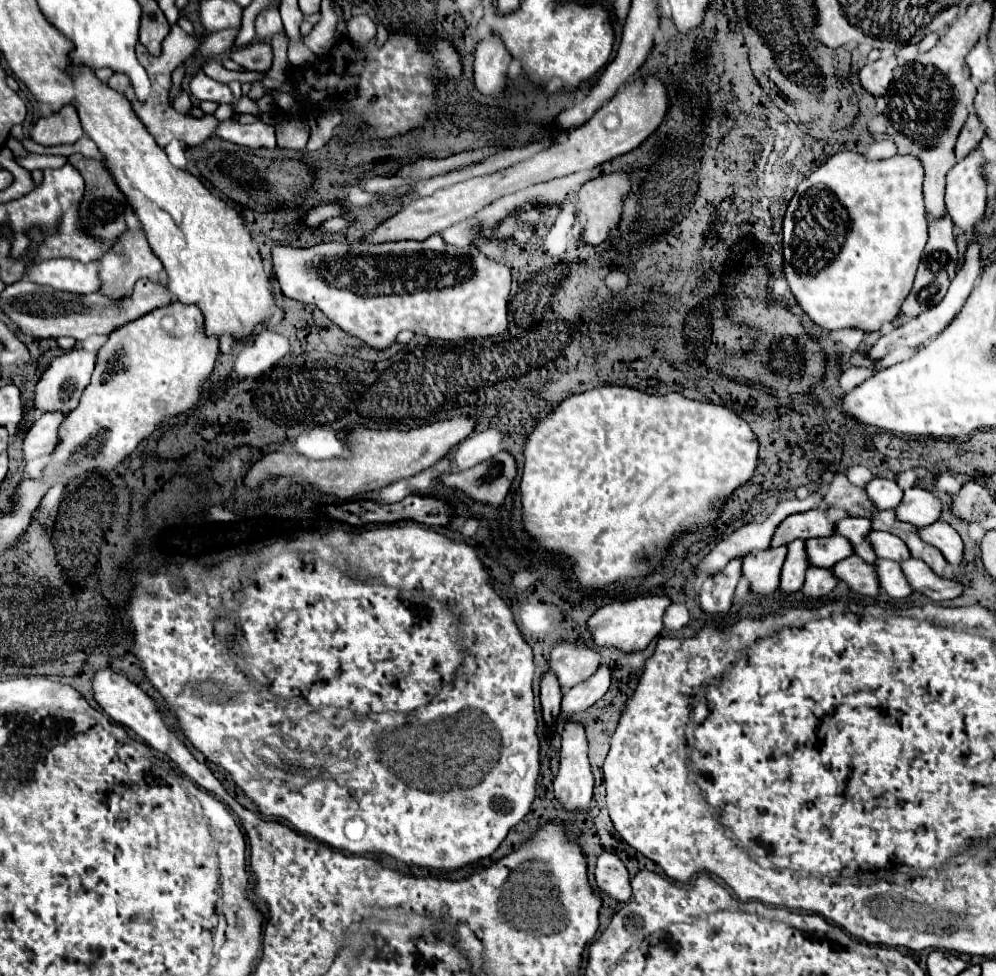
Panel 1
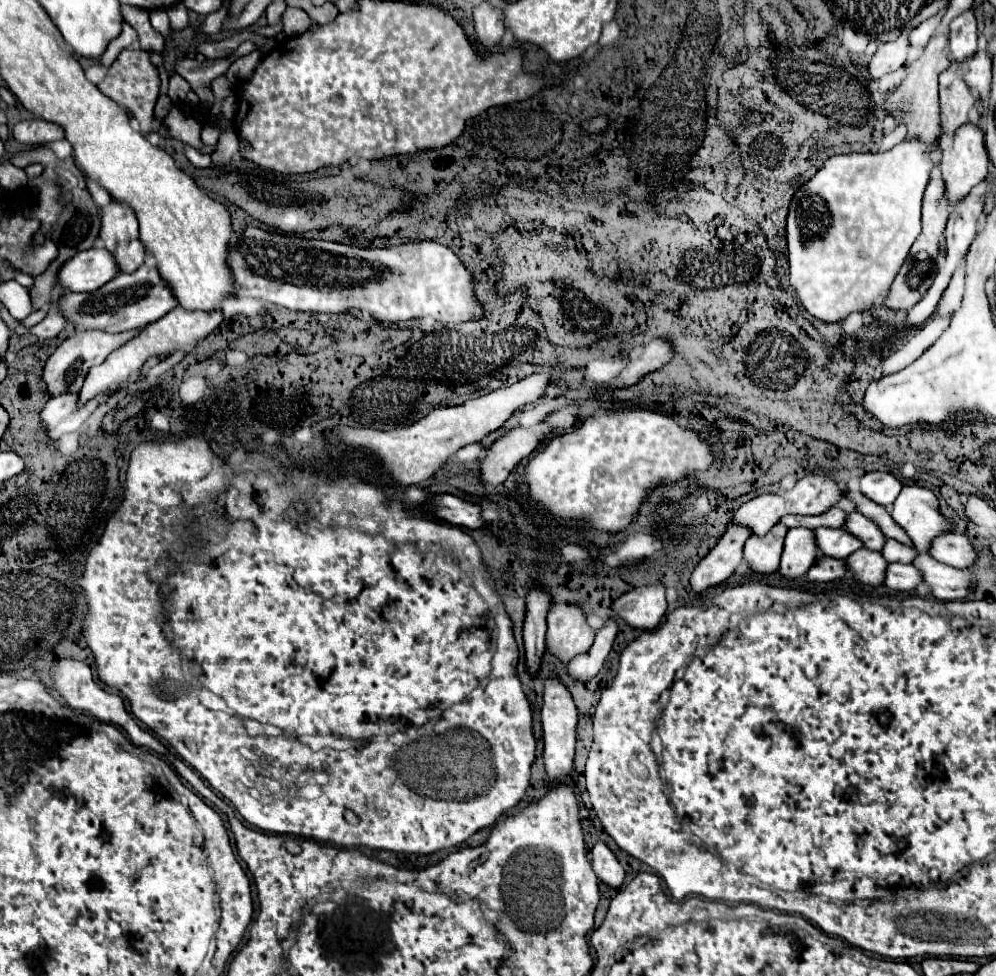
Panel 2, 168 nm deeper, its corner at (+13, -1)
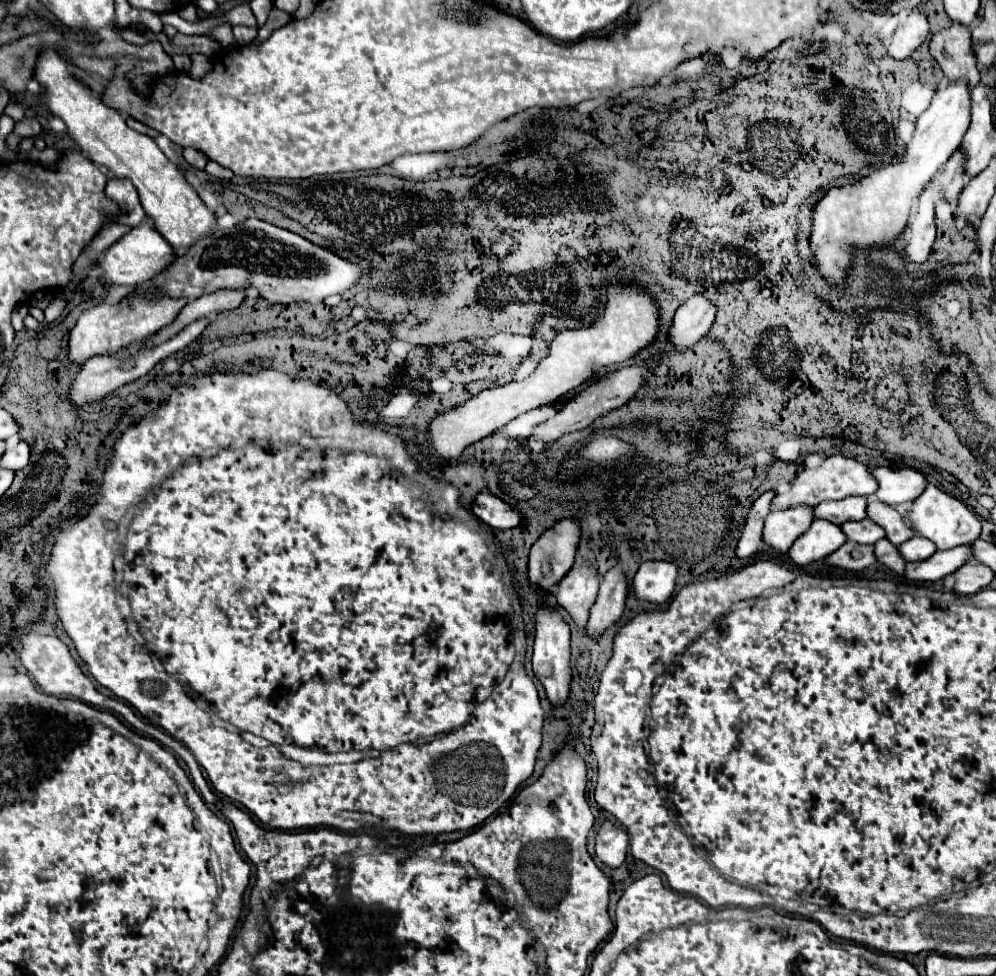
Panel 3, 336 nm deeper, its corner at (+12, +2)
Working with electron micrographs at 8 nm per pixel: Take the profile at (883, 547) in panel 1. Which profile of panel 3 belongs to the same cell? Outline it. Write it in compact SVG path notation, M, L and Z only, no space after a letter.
M913 536L911 540L903 542L899 546L901 554L905 556L907 562L919 562L919 560L927 560L935 554L935 544L931 540L925 540L923 536Z

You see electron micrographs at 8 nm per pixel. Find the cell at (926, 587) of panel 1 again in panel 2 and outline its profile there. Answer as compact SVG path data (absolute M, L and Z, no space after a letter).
M926 551L918 553L912 565L922 573L924 583L930 587L932 597L938 601L966 599L968 593L974 589L972 575L968 571L938 563Z

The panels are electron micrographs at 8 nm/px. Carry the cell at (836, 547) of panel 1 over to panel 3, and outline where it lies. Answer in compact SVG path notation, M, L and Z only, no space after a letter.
M869 518L859 520L859 522L857 520L845 522L841 528L847 534L847 540L859 542L859 544L875 544L877 540L885 538L885 530Z

